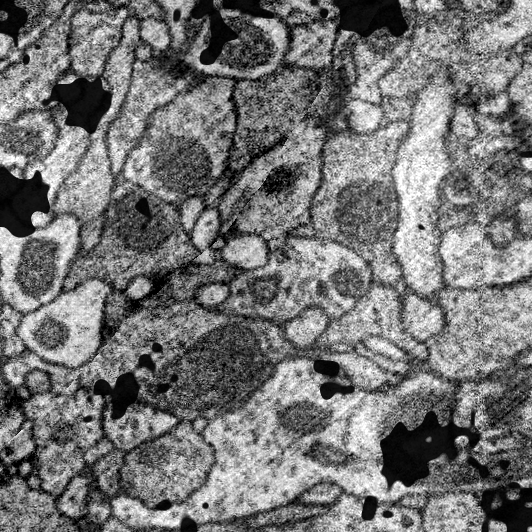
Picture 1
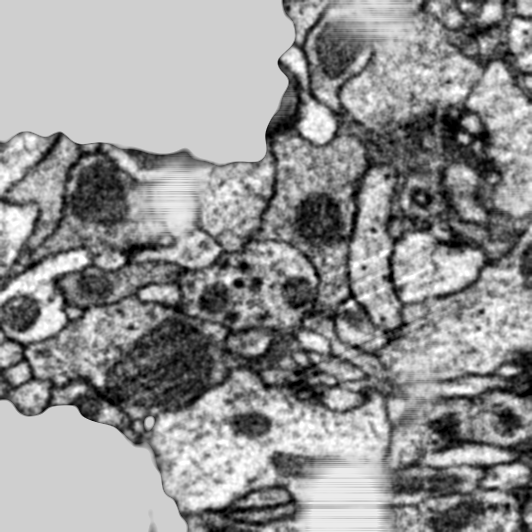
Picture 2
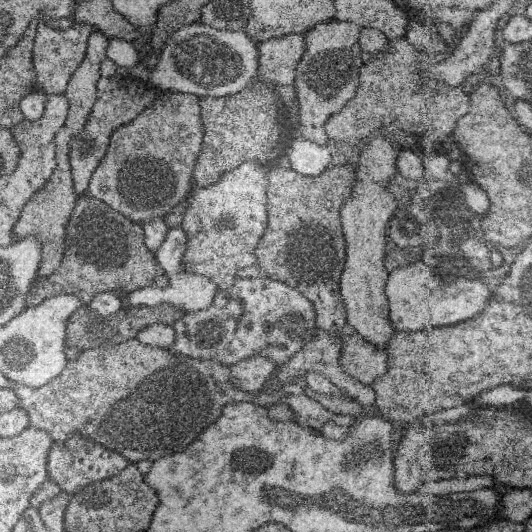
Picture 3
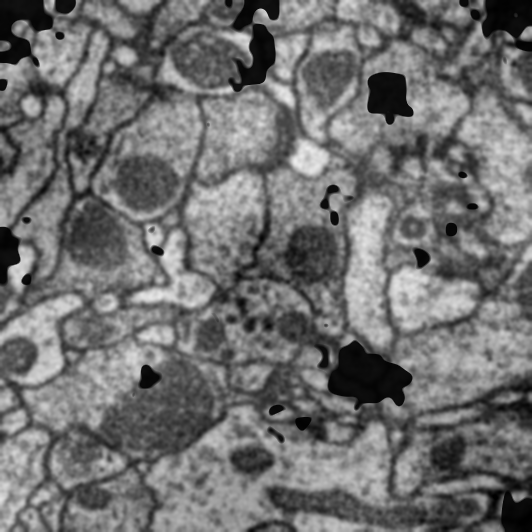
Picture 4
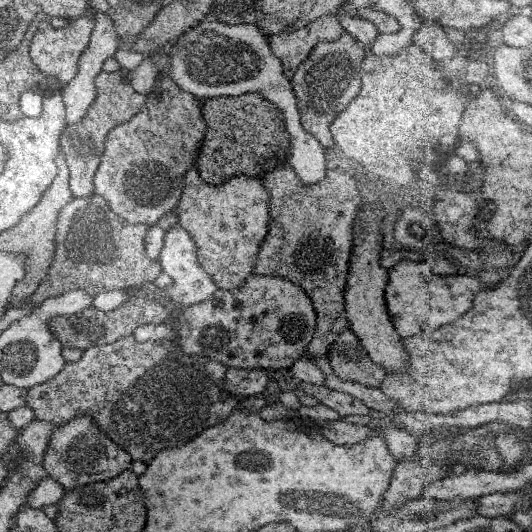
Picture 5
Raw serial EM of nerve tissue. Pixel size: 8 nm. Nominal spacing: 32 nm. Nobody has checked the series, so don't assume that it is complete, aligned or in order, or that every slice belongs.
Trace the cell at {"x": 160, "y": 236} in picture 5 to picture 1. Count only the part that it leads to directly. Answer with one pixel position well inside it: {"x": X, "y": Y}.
{"x": 190, "y": 208}

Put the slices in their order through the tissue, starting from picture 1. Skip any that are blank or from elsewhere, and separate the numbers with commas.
1, 3, 4, 2, 5

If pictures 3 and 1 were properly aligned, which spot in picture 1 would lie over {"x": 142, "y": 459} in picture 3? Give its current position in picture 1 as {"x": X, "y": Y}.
{"x": 196, "y": 417}

